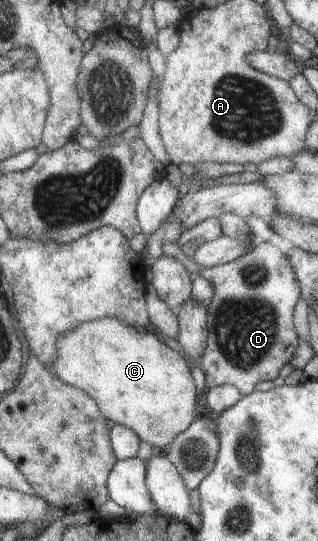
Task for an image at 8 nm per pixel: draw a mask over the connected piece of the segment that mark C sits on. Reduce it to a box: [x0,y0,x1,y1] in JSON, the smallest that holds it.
[49,318,198,452]

